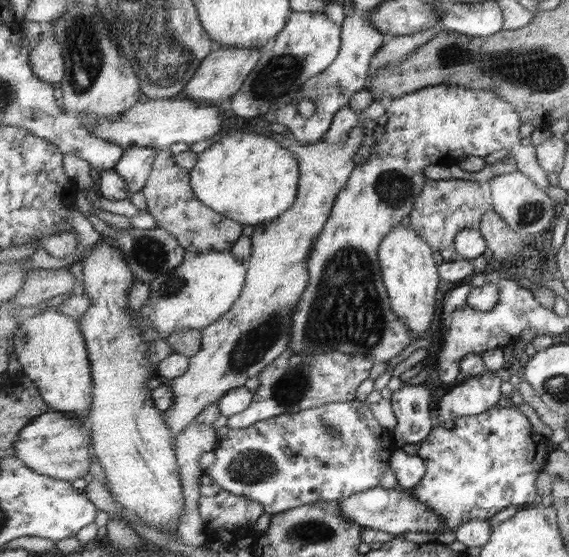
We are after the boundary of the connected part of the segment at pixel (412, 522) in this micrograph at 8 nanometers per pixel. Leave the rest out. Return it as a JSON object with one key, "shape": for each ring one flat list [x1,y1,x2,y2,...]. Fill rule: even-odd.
{"shape":[[379,486,353,494,351,497,341,500,341,510,361,527,379,529,393,533,393,535,401,535,401,533,409,533,409,531,423,531,423,533,431,533,437,538,447,530,447,522,441,514,435,512,425,502,421,502,413,491,399,487,383,489]]}

